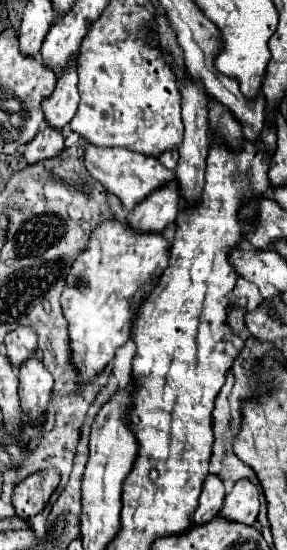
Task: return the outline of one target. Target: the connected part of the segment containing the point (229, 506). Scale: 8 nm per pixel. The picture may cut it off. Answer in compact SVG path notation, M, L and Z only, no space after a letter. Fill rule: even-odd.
M243 478L243 480L235 482L233 490L225 496L221 514L225 518L235 520L235 522L255 524L259 506L261 506L261 502L259 502L259 488L257 488L257 484L253 484L251 480Z

